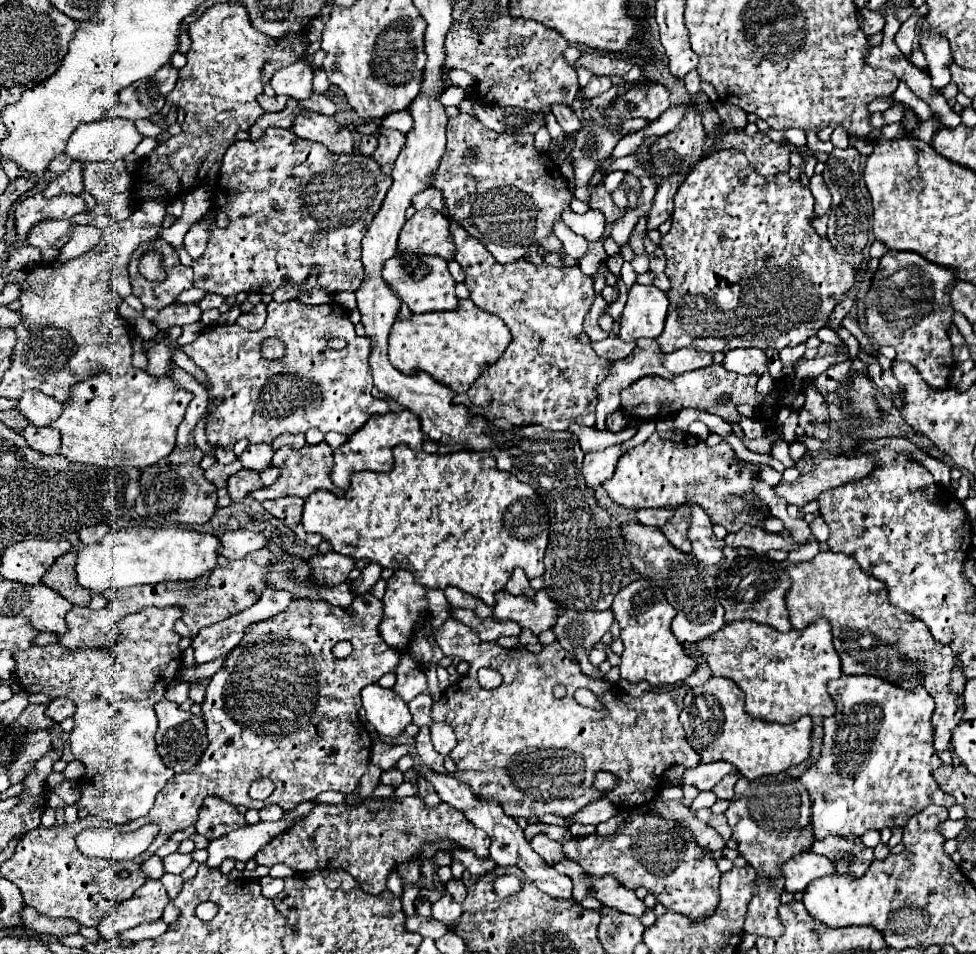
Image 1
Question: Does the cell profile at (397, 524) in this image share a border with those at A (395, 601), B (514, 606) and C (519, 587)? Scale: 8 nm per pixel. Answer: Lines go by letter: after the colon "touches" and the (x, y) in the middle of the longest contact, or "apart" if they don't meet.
A: touches (413, 576)
B: touches (494, 596)
C: touches (513, 571)

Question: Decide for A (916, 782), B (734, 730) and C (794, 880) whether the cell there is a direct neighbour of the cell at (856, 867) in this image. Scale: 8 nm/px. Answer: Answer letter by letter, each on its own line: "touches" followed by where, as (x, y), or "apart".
A: touches (838, 836)
B: apart
C: touches (826, 857)

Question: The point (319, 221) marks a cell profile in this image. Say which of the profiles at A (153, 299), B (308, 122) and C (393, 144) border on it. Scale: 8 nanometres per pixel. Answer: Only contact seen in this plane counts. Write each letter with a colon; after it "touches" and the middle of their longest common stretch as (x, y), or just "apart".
A: touches (192, 276)
B: touches (318, 142)
C: touches (378, 166)

